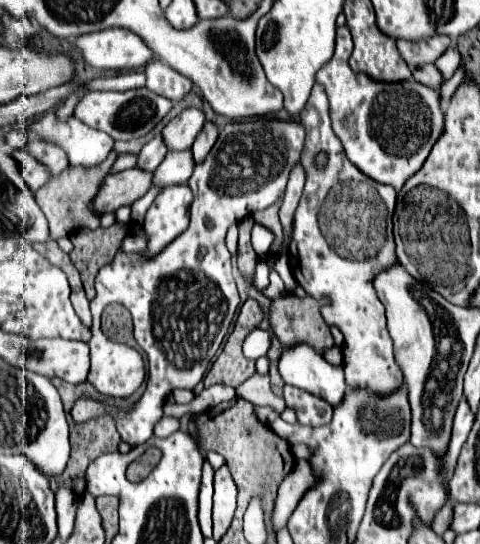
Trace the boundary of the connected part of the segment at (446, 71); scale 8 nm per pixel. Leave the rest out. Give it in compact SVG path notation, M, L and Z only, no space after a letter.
M453 43L453 45L435 61L435 65L441 69L445 81L455 73L455 69L459 67L459 63L461 63L461 53L459 53L459 49L457 49L457 43Z

